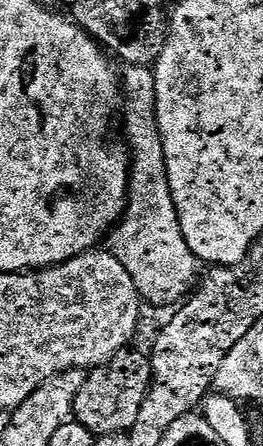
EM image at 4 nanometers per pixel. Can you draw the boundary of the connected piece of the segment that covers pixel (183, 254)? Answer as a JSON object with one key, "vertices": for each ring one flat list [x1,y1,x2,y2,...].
{"vertices":[[127,197,121,209,118,209,118,217,114,217,109,225,102,229,99,242,106,245,108,252,127,267,127,275,135,283,137,293,142,302,153,304,153,307,176,306,184,302,197,289,199,278,203,273,203,262,187,247,187,239,183,239,183,231,179,227,179,215,175,211,175,203,171,197]]}

